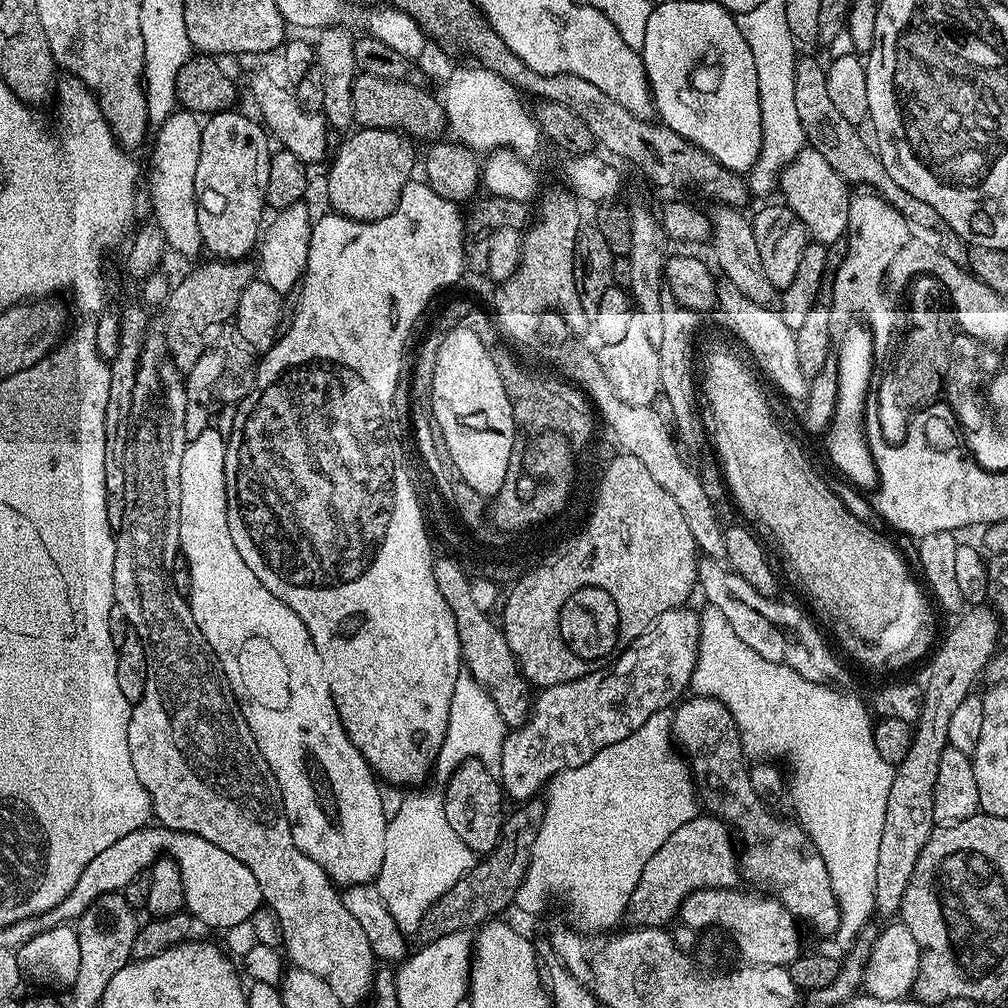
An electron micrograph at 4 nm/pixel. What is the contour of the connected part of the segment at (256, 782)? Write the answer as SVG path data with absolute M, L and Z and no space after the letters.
M124 472L126 485L125 497L123 499L122 526L116 530L116 557L114 558L114 594L116 595L115 607L124 611L129 625L134 629L135 635L144 641L144 656L148 660L146 670L146 690L144 697L132 704L132 721L128 727L128 741L130 742L130 762L134 762L134 774L138 774L138 782L148 791L148 797L152 800L152 816L155 817L163 827L172 828L175 832L189 832L195 836L201 836L206 842L214 842L226 854L234 854L238 862L242 862L258 878L258 886L264 895L264 904L278 914L282 922L282 934L284 935L283 947L288 948L287 959L295 967L301 968L303 972L314 974L322 978L338 994L340 1001L346 1006L360 1004L368 996L368 987L373 987L378 969L378 959L371 950L370 942L367 941L366 933L358 924L353 914L346 910L341 900L341 893L334 887L331 876L324 868L311 860L302 850L296 848L292 837L292 823L284 813L284 799L280 793L278 782L266 762L266 758L258 750L258 742L242 714L240 705L236 703L236 695L232 693L232 687L224 676L224 670L220 667L216 653L209 648L202 630L196 625L194 614L190 610L185 593L176 589L176 580L172 577L172 563L178 560L180 539L178 538L178 526L181 522L181 474L179 472Z

